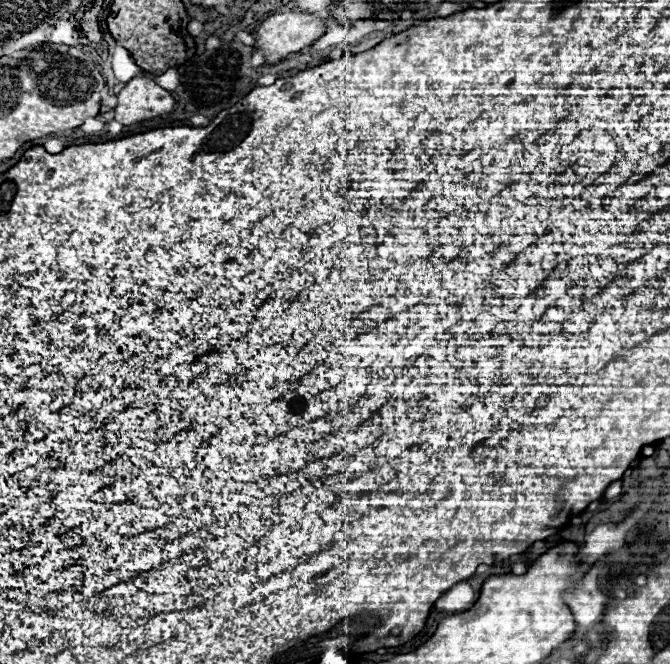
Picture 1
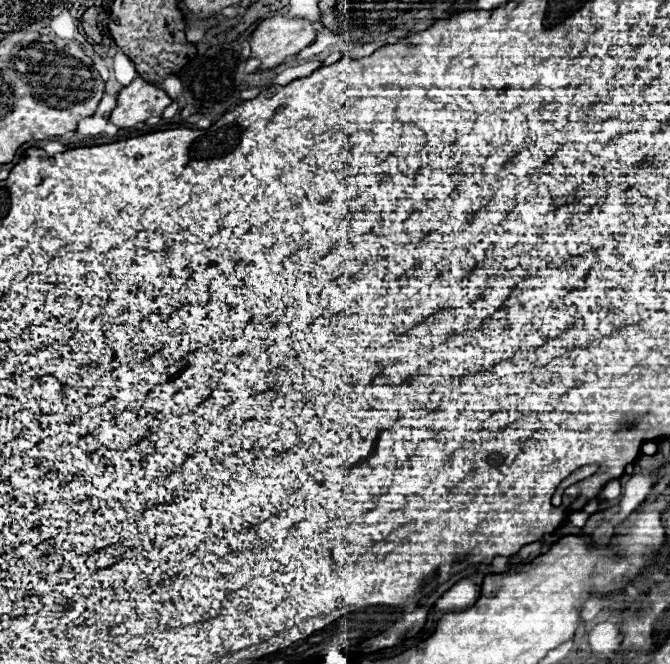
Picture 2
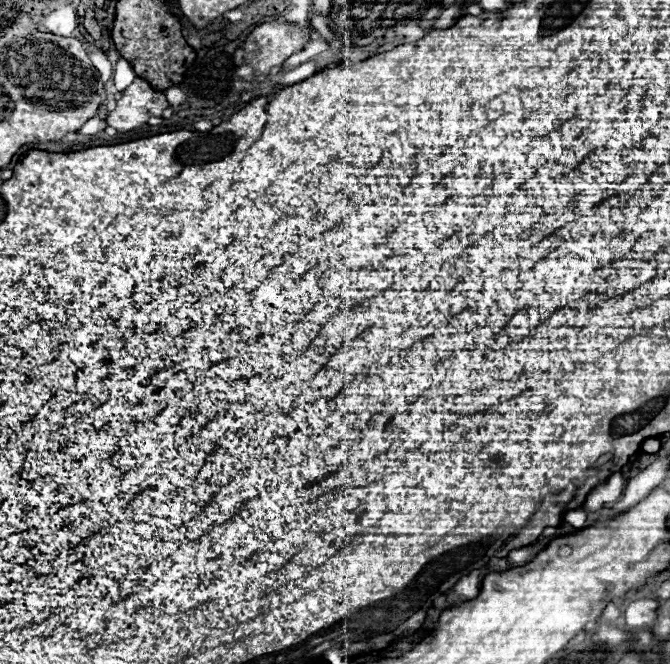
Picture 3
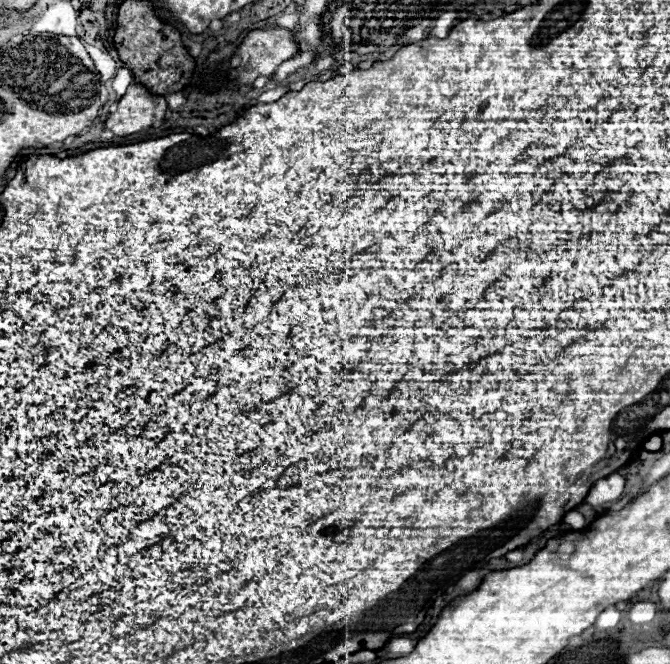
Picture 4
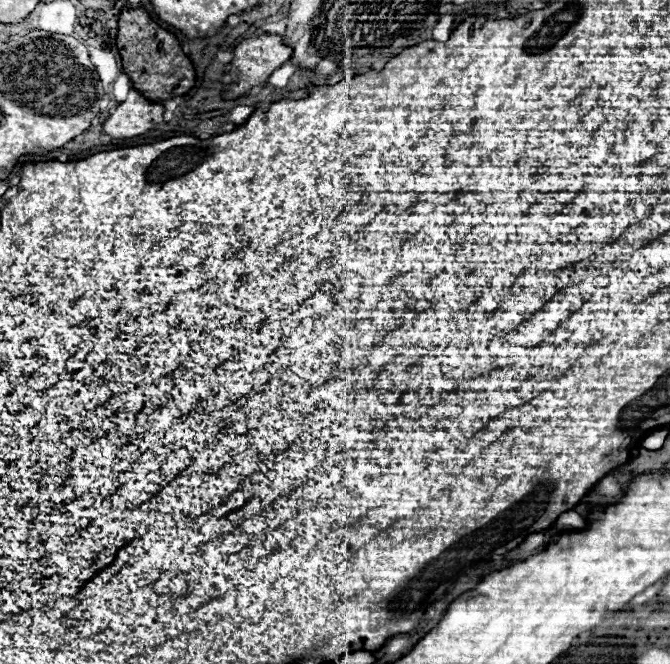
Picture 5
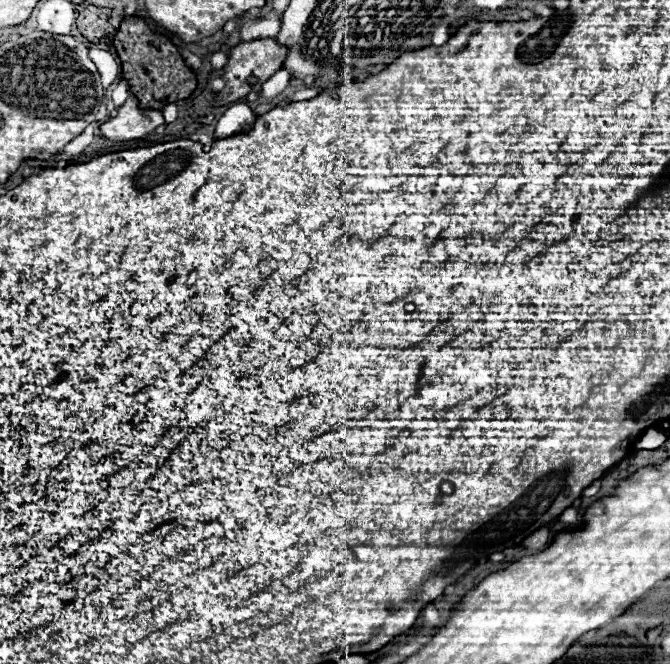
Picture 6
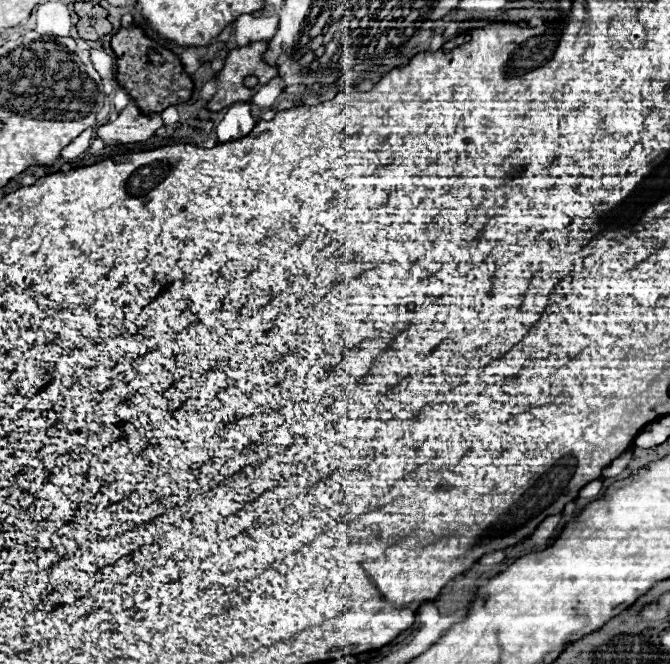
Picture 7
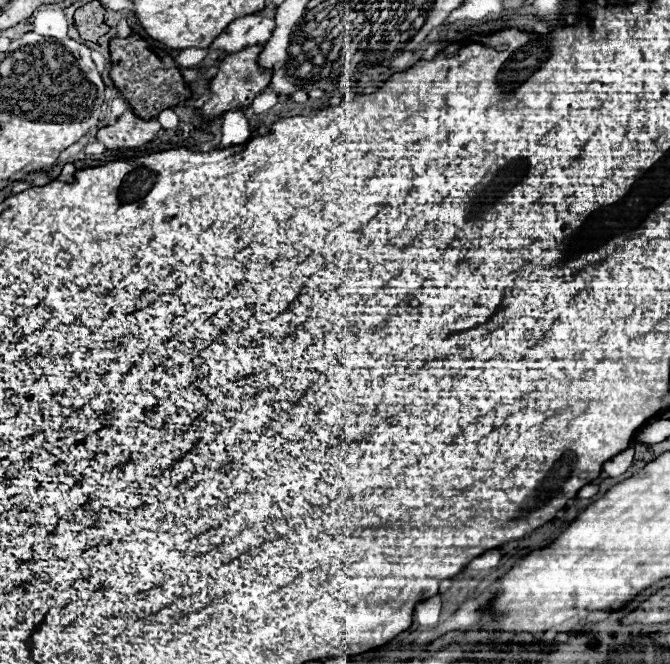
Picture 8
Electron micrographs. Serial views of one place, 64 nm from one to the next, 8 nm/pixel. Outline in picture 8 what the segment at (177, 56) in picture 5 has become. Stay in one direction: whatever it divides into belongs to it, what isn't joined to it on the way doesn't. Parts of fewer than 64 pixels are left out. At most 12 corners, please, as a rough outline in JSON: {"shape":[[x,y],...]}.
{"shape":[[136,34],[110,42],[110,76],[144,120],[190,98],[174,60]]}

